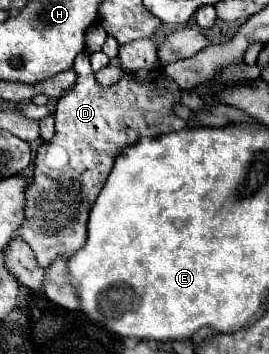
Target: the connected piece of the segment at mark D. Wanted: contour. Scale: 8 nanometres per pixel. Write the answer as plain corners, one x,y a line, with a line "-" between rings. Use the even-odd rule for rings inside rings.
87,51
75,57
73,69
77,83
57,101
55,135
37,151
33,181
25,189
25,221
17,229
41,267
49,267
55,259
69,257
83,247
89,211
113,169
115,157
127,145
141,137
187,129
187,123
173,111
181,103
181,89
163,69
125,73
119,83
109,87
97,83

